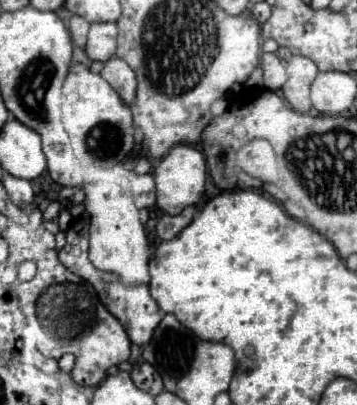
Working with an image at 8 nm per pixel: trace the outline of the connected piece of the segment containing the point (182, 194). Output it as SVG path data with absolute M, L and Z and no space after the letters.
M179 144L159 162L159 166L153 172L153 178L157 184L157 208L163 210L165 214L177 216L183 212L183 208L197 204L203 198L205 178L207 178L205 158L199 150L187 144Z

